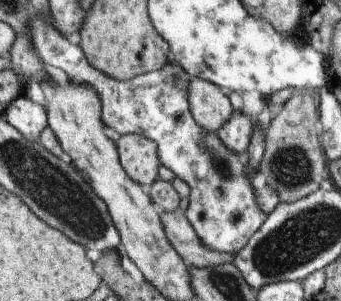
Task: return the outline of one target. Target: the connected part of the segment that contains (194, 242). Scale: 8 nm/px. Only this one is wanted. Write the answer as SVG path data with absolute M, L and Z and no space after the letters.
M184 210L161 211L161 222L174 251L180 255L188 267L208 267L208 265L232 264L236 255L214 253L206 249L190 225Z

